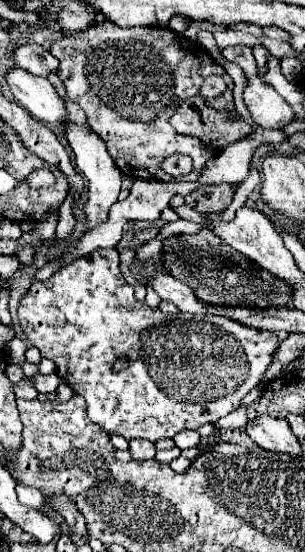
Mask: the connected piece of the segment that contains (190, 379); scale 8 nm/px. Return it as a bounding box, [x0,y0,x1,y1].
[18,249,280,443]

